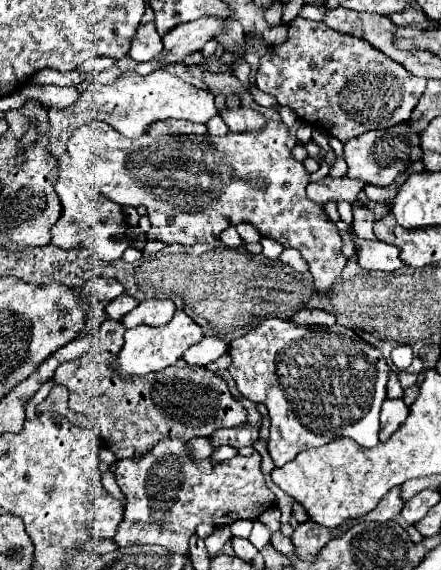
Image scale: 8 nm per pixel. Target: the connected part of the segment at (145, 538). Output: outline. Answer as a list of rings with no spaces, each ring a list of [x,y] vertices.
[[[178,438],[160,440],[160,444],[152,446],[152,450],[140,458],[118,460],[114,476],[127,500],[124,519],[114,538],[118,546],[160,544],[170,552],[186,554],[188,540],[198,524],[210,522],[212,526],[230,526],[236,520],[254,522],[264,510],[278,502],[276,494],[266,488],[258,452],[248,458],[234,456],[232,460],[214,464],[210,458],[192,458],[186,442]]]

